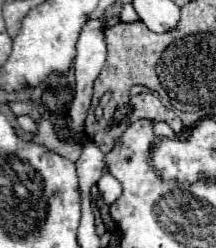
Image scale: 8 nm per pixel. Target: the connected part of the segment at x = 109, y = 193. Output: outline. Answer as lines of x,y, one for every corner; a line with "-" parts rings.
103,174
103,178
97,182
97,186
99,186
99,192
107,204
113,204
123,192
121,182
113,174

